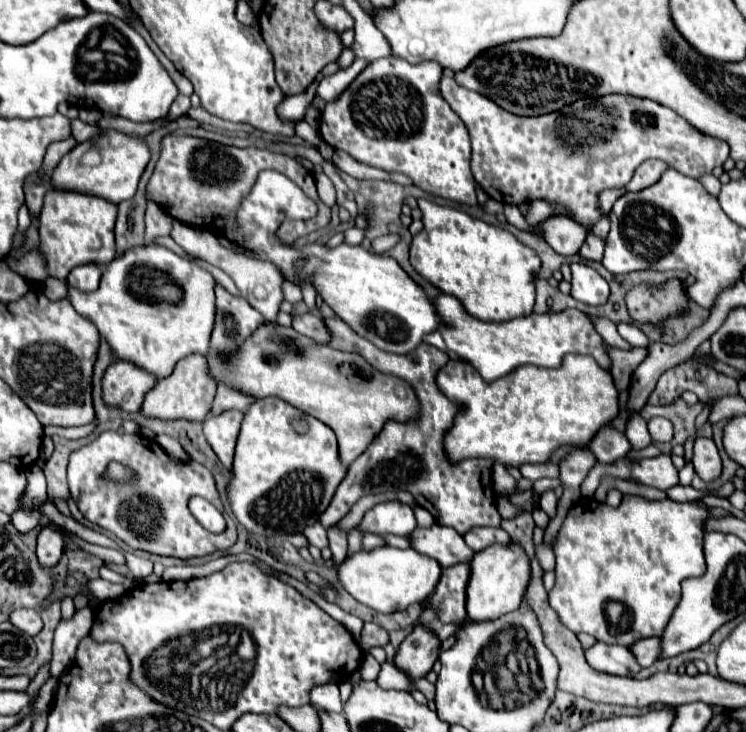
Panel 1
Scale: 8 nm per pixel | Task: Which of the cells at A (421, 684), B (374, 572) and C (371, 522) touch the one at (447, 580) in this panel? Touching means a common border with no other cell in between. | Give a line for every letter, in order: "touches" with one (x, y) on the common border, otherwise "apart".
A: apart
B: touches (437, 583)
C: apart

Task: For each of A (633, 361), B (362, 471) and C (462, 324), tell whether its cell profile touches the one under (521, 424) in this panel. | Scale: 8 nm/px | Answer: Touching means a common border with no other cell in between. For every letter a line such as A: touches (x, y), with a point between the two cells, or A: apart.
A: touches (613, 381)
B: touches (453, 422)
C: touches (529, 364)

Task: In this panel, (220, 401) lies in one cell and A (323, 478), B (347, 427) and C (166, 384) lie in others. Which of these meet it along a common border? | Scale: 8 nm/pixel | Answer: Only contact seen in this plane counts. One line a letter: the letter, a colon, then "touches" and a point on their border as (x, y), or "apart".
A: touches (249, 406)
B: touches (237, 389)
C: touches (213, 398)

